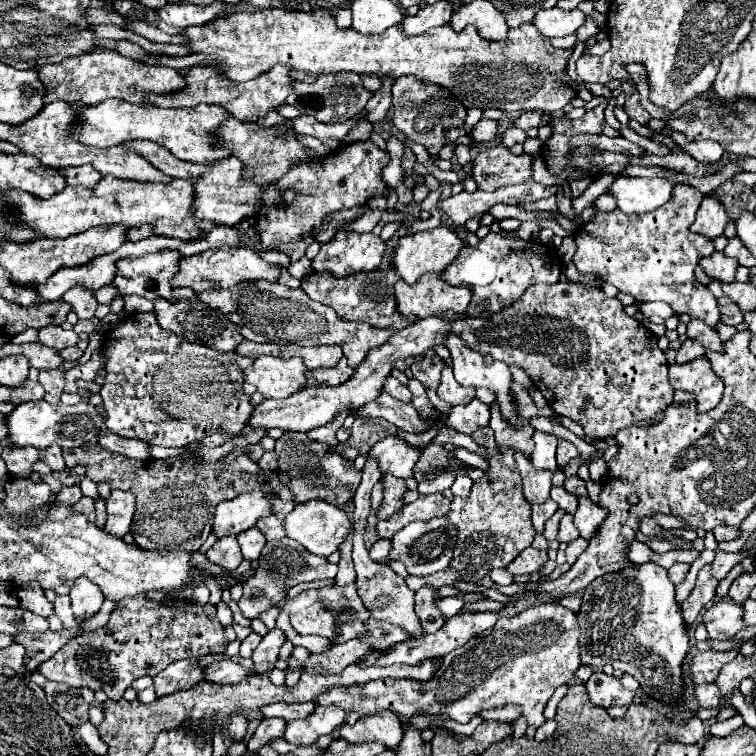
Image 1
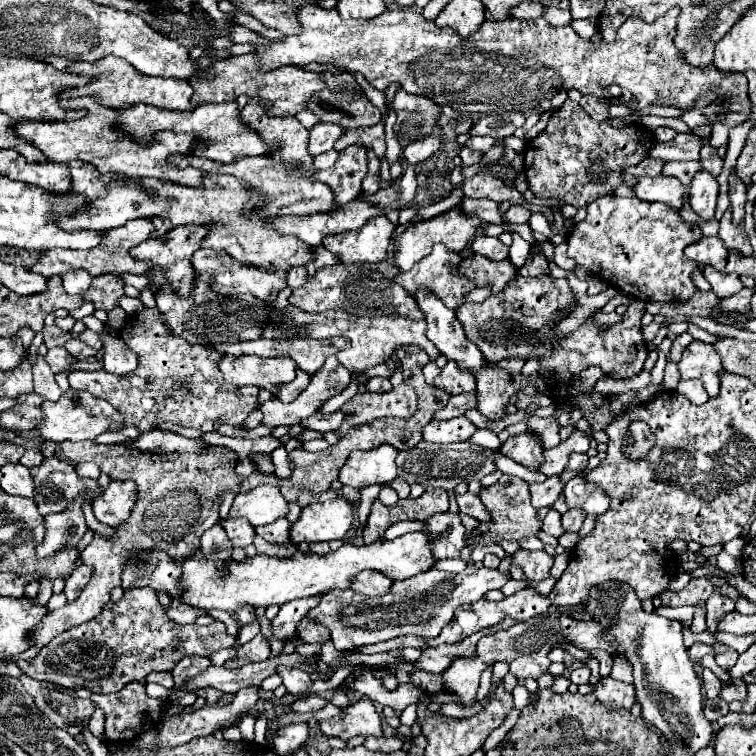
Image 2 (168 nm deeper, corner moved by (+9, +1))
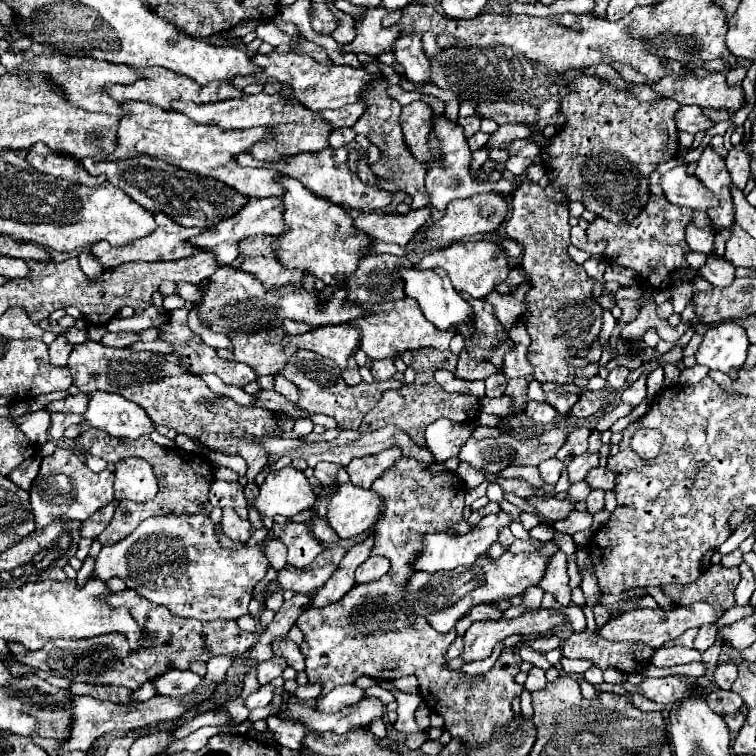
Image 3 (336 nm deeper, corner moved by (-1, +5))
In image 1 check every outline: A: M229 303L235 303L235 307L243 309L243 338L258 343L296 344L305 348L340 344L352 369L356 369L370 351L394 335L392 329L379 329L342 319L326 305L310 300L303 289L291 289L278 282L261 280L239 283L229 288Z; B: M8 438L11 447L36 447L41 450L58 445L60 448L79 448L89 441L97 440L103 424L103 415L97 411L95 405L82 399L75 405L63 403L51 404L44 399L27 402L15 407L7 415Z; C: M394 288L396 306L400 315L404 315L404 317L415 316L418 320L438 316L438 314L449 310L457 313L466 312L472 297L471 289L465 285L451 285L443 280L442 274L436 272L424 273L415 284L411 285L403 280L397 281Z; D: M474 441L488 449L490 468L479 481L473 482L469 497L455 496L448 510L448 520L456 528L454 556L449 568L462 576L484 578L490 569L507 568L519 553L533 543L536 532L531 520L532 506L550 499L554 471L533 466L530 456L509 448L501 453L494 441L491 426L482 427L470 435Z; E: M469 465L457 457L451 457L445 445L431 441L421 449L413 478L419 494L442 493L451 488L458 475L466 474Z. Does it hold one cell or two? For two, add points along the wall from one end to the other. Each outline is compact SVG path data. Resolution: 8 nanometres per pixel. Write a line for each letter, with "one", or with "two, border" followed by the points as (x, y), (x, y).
A: one
B: one
C: one
D: two, border (515, 452), (513, 459), (522, 483), (522, 493), (532, 505)
E: one

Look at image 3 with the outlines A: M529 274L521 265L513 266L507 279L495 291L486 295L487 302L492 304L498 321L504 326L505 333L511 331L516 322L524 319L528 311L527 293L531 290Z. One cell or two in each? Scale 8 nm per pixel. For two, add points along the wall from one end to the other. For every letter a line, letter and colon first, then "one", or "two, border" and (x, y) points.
A: two, border (521, 269), (520, 274), (525, 279), (523, 282), (509, 292), (495, 291)

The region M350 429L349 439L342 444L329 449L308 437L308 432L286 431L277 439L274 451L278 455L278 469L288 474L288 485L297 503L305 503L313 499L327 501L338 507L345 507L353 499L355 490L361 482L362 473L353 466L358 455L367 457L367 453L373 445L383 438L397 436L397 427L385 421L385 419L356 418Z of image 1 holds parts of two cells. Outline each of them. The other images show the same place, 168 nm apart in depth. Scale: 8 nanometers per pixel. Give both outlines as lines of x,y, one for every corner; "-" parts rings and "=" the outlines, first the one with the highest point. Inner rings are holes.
356,418
352,425
348,441
331,448
332,452
339,453
341,457
352,462
358,455
367,457
367,453
373,445
382,441
383,438
397,436
398,432
397,427
385,421
385,419
370,418
366,420
=
286,431
277,439
274,451
278,455
277,468
288,474
290,492
297,503
320,499
343,508
353,499
362,473
356,470
352,461
332,452
326,444
311,441
308,432

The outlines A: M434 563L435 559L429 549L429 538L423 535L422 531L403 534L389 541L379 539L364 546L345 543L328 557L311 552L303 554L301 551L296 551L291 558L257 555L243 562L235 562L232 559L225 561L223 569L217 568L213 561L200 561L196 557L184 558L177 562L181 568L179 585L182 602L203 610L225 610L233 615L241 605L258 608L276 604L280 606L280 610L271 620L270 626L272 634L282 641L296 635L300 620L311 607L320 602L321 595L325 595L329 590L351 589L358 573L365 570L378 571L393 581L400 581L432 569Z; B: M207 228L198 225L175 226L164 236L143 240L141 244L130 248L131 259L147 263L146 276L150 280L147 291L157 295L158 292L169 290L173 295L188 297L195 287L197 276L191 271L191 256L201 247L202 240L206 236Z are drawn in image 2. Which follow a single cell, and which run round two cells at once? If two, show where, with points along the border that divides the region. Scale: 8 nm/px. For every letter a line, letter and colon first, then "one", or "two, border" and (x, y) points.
A: two, border (320, 595), (292, 599), (280, 606)
B: one

